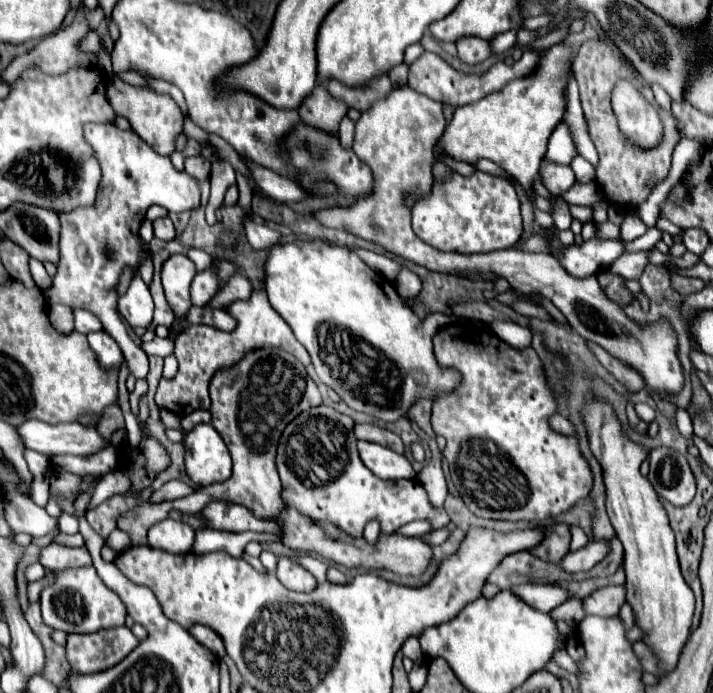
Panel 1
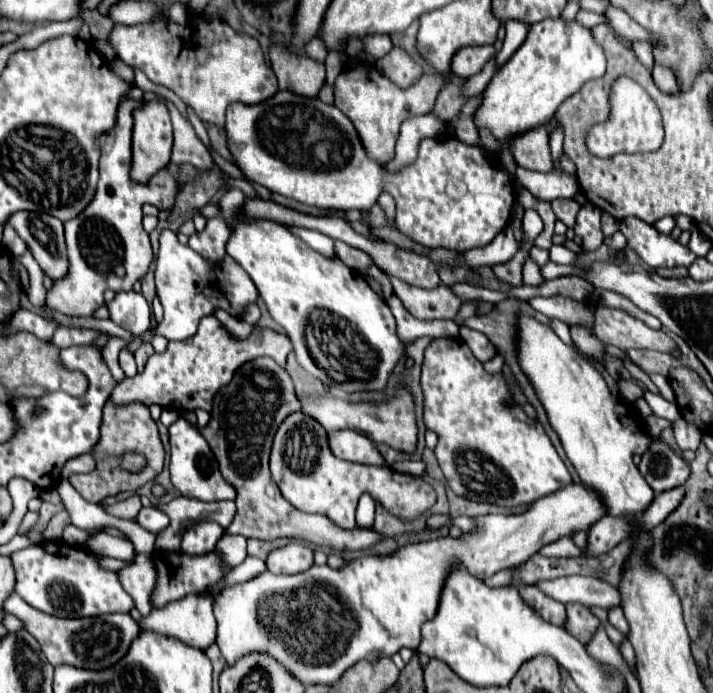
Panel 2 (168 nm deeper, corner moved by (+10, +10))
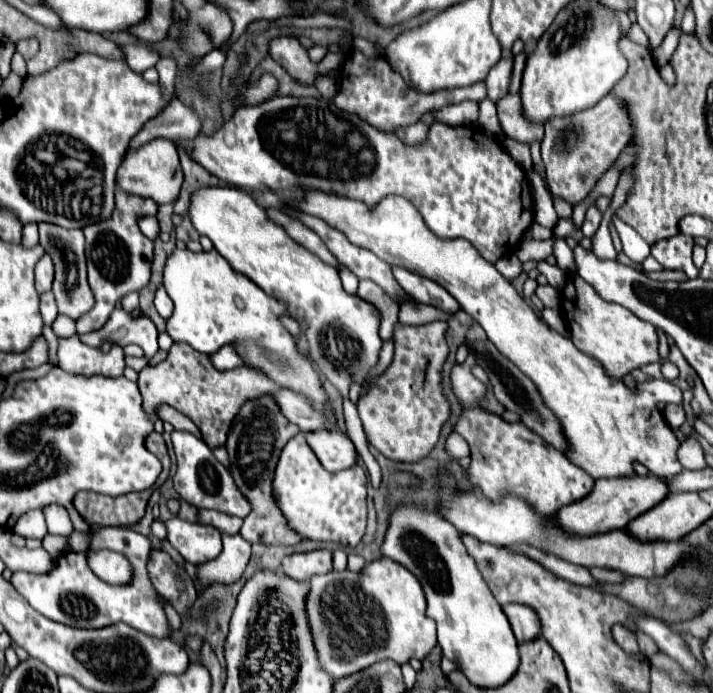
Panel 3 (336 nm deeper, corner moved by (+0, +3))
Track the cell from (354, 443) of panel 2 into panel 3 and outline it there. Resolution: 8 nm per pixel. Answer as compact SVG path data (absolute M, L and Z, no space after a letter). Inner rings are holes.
M316 429L306 433L308 447L316 453L320 465L328 471L342 471L350 469L356 463L356 449L354 443L340 431L324 431Z

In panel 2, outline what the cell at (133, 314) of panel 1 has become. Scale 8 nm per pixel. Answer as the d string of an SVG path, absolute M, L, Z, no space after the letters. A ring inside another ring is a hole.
M116 292L114 300L108 304L110 320L120 324L122 328L130 330L132 334L140 336L150 328L150 308L142 294L130 292Z

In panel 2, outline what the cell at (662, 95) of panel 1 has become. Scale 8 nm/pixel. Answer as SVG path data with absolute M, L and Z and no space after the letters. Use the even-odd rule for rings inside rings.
M634 42L634 44L632 44L632 50L636 52L638 60L640 60L648 70L652 70L654 58L652 58L652 48L650 48L650 44L648 44L648 42Z

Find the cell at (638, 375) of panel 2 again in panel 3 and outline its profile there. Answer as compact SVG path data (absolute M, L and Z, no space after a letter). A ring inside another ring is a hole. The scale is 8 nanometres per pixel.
M667 404L662 413L666 422L672 429L680 428L686 421L686 413L680 405Z

